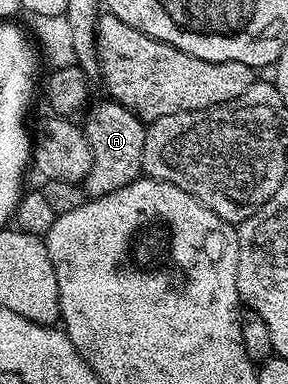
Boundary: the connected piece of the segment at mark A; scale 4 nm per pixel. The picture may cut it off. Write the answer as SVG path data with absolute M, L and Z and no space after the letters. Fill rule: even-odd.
M112 101L104 102L94 102L84 116L86 119L83 119L87 145L91 145L91 173L87 173L83 184L89 199L115 193L115 189L123 189L143 175L141 161L146 124L137 116L136 111Z

